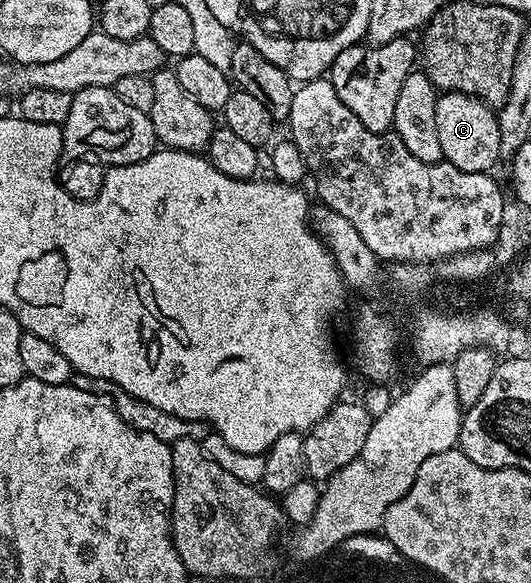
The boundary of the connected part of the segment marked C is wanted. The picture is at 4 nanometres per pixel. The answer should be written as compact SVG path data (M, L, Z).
M459 91L445 92L436 101L437 110L437 134L438 141L441 142L443 160L454 165L455 168L463 172L486 173L493 170L496 161L501 158L501 134L498 133L498 123L495 112L485 106L480 99L472 95L462 94Z

